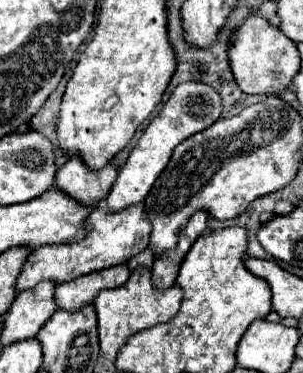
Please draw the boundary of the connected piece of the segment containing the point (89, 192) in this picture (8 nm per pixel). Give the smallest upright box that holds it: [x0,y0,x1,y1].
[55,155,117,205]

